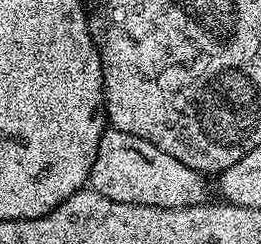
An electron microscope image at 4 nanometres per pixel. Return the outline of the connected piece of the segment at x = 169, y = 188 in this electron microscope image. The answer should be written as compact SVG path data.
M108 126L98 142L98 154L94 154L90 188L114 202L181 208L205 203L208 184L204 180L205 173L178 162L178 158L170 158L166 150L158 150L158 146L134 134Z

